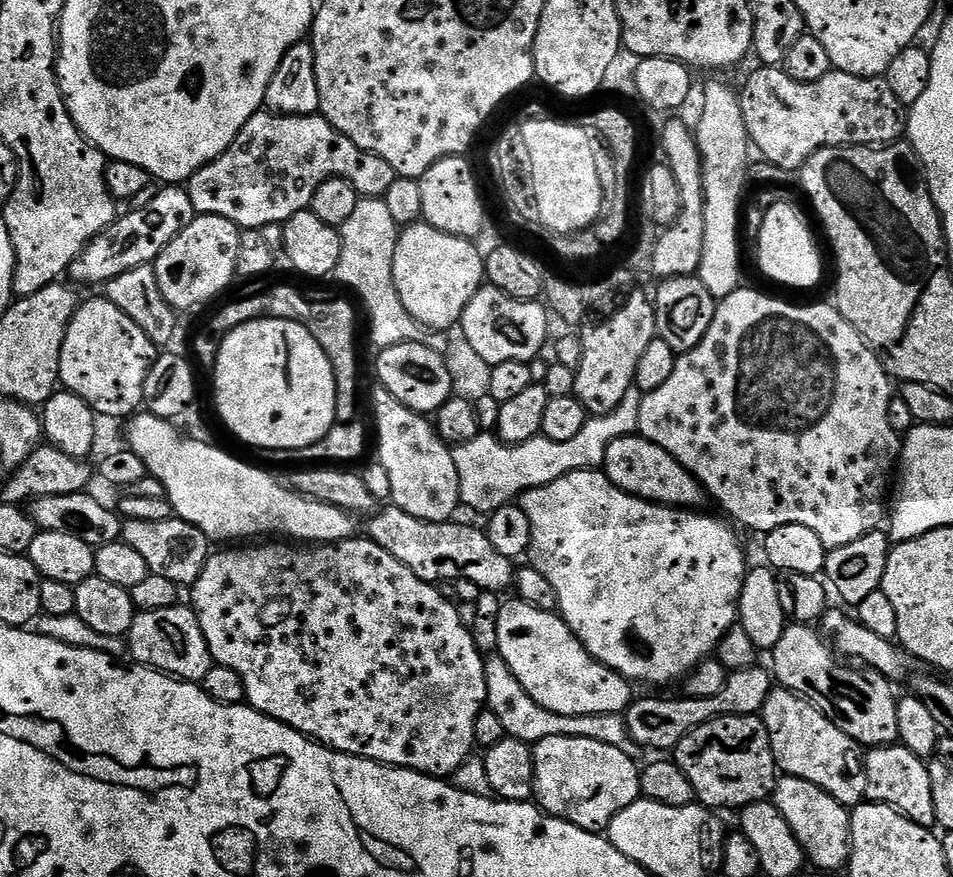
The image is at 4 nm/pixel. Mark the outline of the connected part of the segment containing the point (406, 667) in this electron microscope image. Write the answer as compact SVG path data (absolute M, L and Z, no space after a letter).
M367 538L339 540L336 544L315 546L301 546L296 542L260 542L255 546L225 548L228 548L225 552L213 551L209 555L202 574L198 574L190 586L190 607L198 618L213 661L234 670L234 674L242 678L242 686L246 686L248 695L247 703L251 707L336 752L372 760L389 768L409 768L425 776L451 777L452 772L458 770L458 766L462 766L468 756L473 755L476 742L474 722L478 714L485 711L488 703L485 657L474 646L472 629L462 626L459 607L451 599L448 601L439 592L441 589L437 585L418 578L414 570L402 566L394 554L382 550L382 546Z

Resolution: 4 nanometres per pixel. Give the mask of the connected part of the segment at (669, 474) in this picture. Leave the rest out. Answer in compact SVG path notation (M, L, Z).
M639 434L623 436L610 442L602 471L611 484L639 500L651 500L654 504L685 510L695 509L706 500L704 488L679 462L670 458L662 446L654 446L654 442L645 440Z

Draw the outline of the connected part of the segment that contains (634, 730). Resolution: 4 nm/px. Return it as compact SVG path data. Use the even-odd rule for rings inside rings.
M753 666L746 670L738 670L737 672L729 672L728 681L722 690L718 690L718 694L714 694L714 698L683 698L684 700L640 700L633 699L623 713L624 724L628 727L630 738L641 749L644 748L668 748L675 749L676 743L682 738L686 738L686 734L690 734L690 730L694 730L698 726L702 726L706 722L710 722L718 716L754 716L763 713L764 703L769 694L772 693L774 687L774 677L767 667Z

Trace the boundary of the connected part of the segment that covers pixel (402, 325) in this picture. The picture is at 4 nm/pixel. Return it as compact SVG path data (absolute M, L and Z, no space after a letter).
M361 198L358 206L354 206L354 214L341 224L342 258L338 258L335 279L340 279L348 288L353 288L360 295L364 308L368 311L368 320L372 323L372 340L379 346L389 344L425 344L435 352L443 353L443 335L429 334L402 306L402 298L398 298L398 290L394 286L394 250L398 225L390 215L384 199L370 200Z

